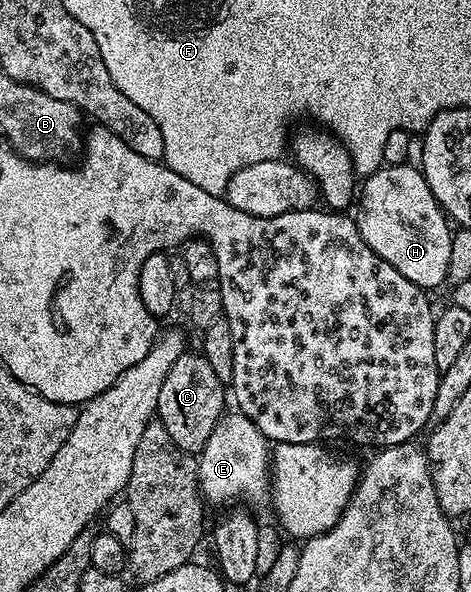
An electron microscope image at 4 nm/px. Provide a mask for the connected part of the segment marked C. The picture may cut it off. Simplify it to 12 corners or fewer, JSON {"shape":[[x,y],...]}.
{"shape":[[187,351],[168,367],[157,420],[184,452],[202,452],[228,389]]}

